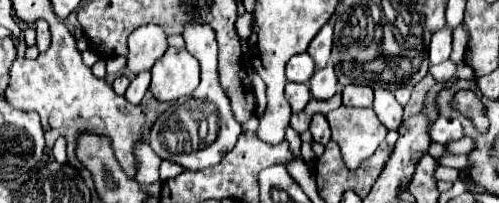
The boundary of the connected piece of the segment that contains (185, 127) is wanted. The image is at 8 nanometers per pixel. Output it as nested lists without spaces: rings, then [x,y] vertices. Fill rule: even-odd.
[[[187,26],[187,30],[183,32],[183,38],[185,38],[187,50],[201,64],[201,84],[197,86],[191,100],[187,100],[185,104],[177,102],[167,112],[161,114],[161,118],[151,128],[149,142],[151,142],[153,152],[157,156],[161,156],[163,160],[179,162],[183,168],[189,168],[189,170],[203,170],[203,168],[215,166],[217,162],[221,162],[223,154],[233,150],[233,146],[237,144],[237,138],[241,134],[241,124],[235,120],[229,96],[223,90],[223,86],[219,84],[215,32],[209,26]],[[211,120],[219,122],[217,132],[209,128]]]

